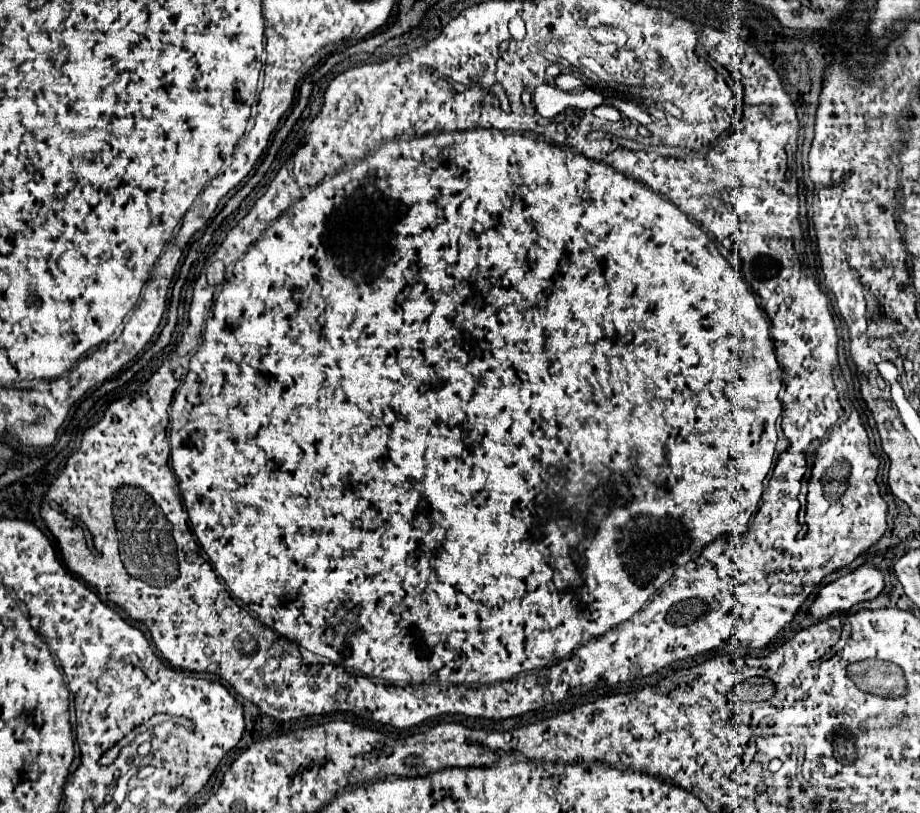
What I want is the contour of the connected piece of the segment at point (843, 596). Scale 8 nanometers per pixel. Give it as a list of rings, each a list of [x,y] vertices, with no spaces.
[[[863,565],[857,571],[839,577],[835,583],[825,585],[809,607],[813,619],[825,619],[835,611],[849,611],[853,605],[871,601],[883,591],[883,575],[873,565]]]

